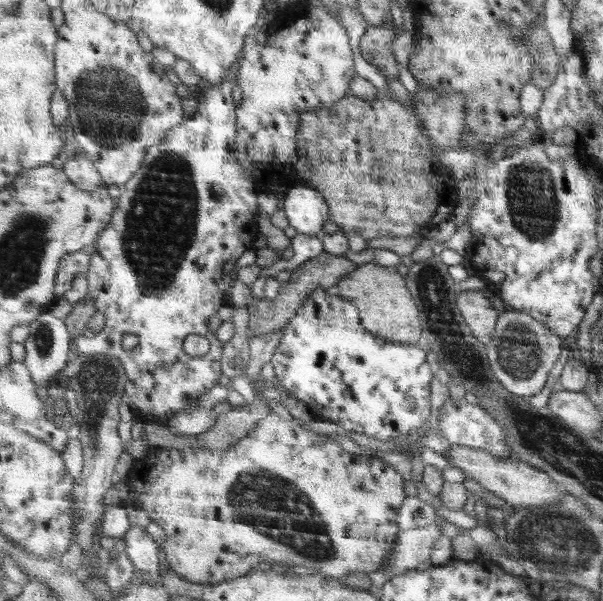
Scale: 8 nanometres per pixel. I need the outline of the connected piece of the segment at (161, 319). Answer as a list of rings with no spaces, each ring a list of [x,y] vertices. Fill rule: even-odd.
[[[244,49],[222,83],[204,85],[196,93],[198,113],[178,125],[162,143],[160,157],[166,161],[156,161],[156,165],[154,161],[144,161],[140,173],[128,181],[126,193],[116,203],[110,227],[98,239],[98,249],[92,253],[92,269],[86,275],[90,281],[88,299],[96,301],[96,307],[106,315],[108,325],[96,333],[92,341],[76,341],[74,345],[80,353],[106,353],[120,357],[130,377],[126,393],[132,397],[134,407],[144,415],[152,415],[154,421],[166,417],[172,409],[180,413],[190,401],[198,401],[210,389],[220,385],[224,343],[218,339],[218,333],[210,331],[208,323],[212,317],[218,317],[220,307],[226,305],[230,273],[238,259],[242,253],[250,251],[252,243],[262,235],[256,223],[256,215],[262,211],[260,191],[250,173],[238,165],[236,153],[238,105],[232,93],[238,85],[242,63]],[[194,333],[210,341],[208,355],[190,357],[184,353],[182,341]],[[124,335],[138,337],[138,345],[132,351],[122,347]]]

